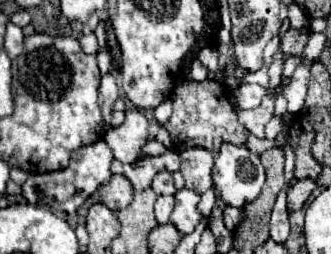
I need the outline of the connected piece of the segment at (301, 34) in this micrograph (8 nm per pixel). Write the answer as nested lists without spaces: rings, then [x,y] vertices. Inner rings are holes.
[[[290,27],[286,31],[286,35],[282,37],[282,47],[280,47],[284,59],[288,59],[292,55],[300,55],[302,47],[306,45],[306,41],[308,41],[308,31],[306,29],[294,29],[294,27]]]

